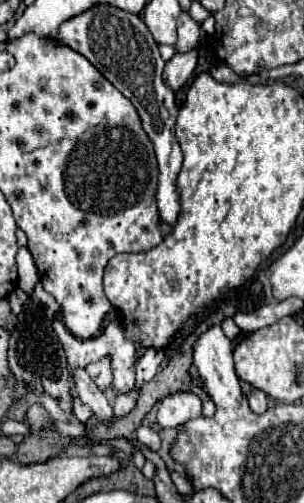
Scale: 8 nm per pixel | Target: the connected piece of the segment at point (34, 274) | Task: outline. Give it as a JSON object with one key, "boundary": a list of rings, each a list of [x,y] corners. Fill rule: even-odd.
{"boundary":[[[26,247],[18,249],[16,263],[18,263],[18,287],[24,293],[32,293],[32,289],[34,289],[34,285],[38,281],[38,271],[36,271],[34,259],[32,259],[32,255],[30,255],[30,251]]]}

